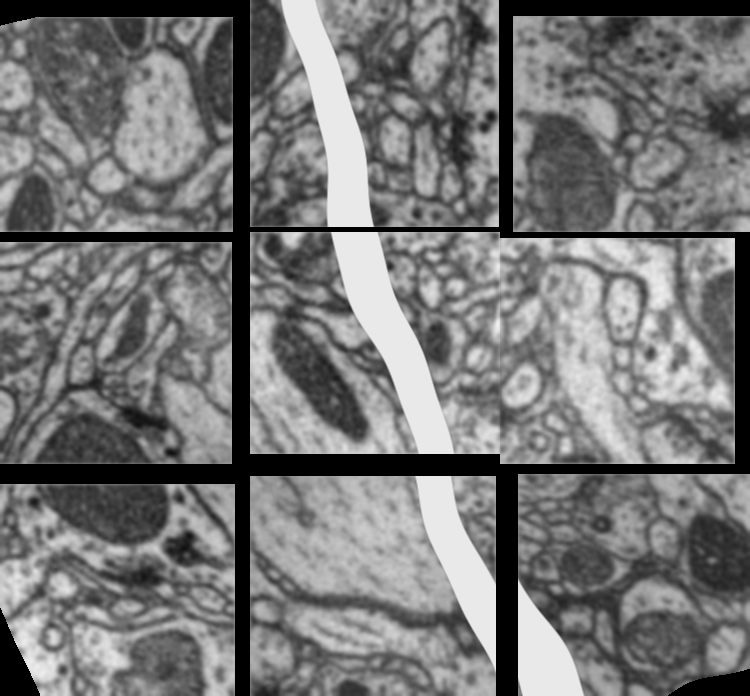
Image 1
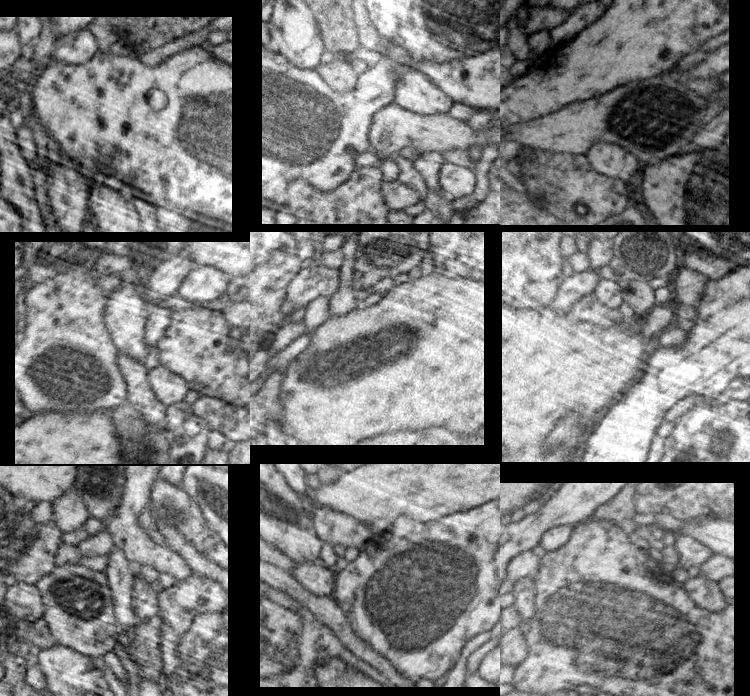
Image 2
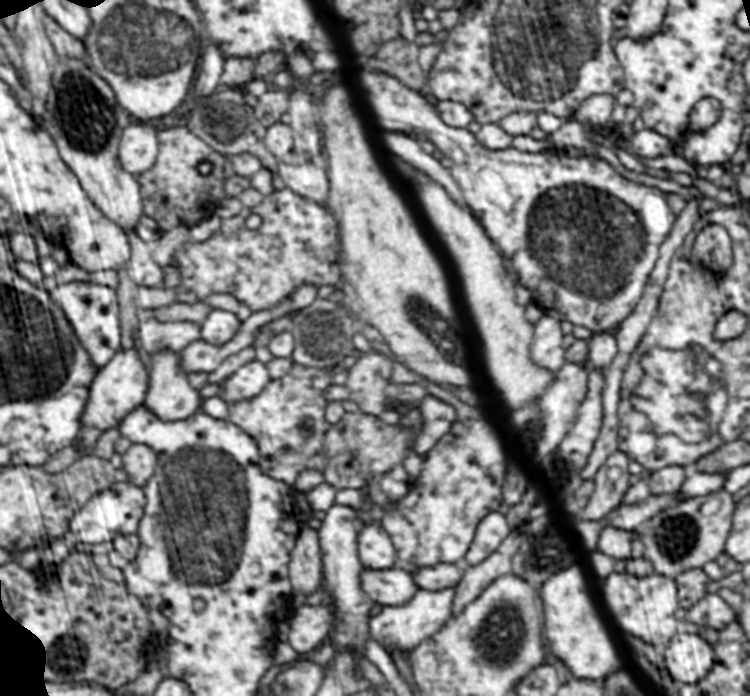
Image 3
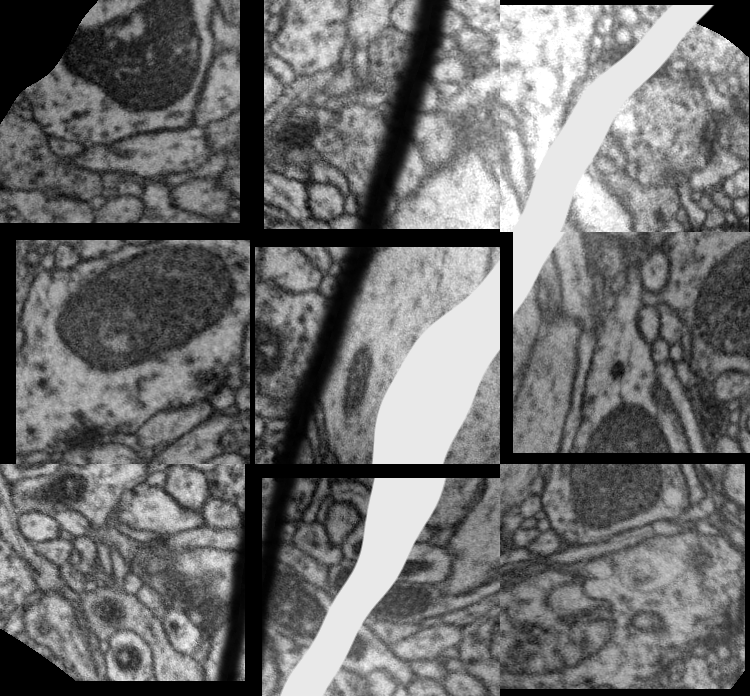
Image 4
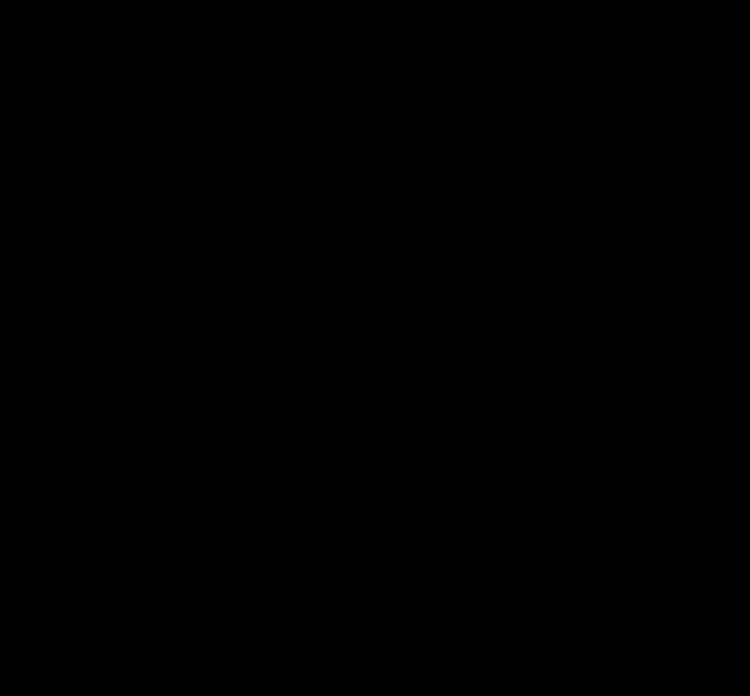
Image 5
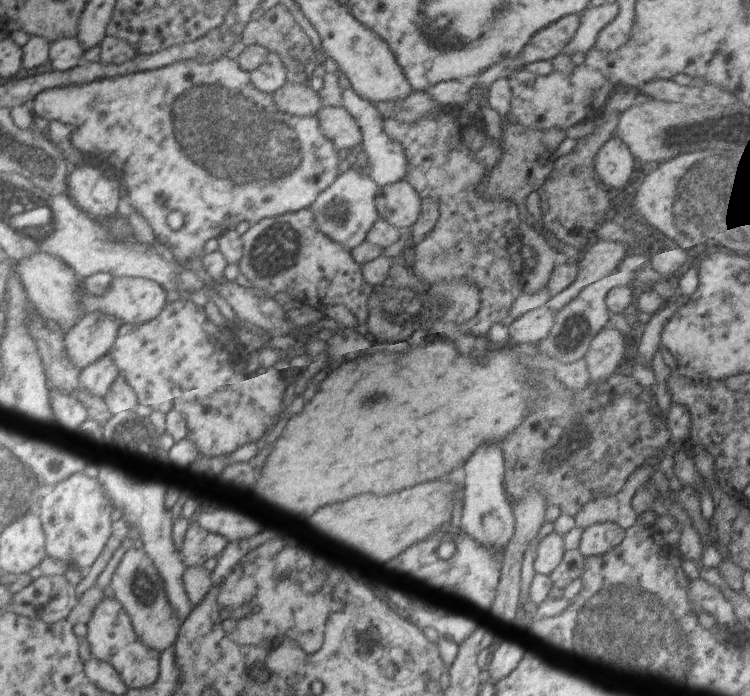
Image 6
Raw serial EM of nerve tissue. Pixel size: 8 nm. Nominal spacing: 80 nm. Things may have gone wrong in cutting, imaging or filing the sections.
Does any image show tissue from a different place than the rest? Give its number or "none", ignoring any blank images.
none

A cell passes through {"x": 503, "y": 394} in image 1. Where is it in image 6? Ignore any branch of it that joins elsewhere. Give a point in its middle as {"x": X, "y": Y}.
{"x": 399, "y": 203}

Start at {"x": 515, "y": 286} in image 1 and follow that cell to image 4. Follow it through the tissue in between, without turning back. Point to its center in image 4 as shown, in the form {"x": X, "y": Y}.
{"x": 289, "y": 333}

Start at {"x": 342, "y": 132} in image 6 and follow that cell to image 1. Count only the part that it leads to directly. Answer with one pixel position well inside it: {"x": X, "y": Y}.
{"x": 719, "y": 560}

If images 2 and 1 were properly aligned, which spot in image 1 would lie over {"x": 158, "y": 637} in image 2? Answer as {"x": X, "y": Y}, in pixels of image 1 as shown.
{"x": 6, "y": 289}

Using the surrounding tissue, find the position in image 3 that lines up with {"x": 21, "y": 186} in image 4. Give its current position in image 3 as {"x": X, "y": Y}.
{"x": 61, "y": 521}

